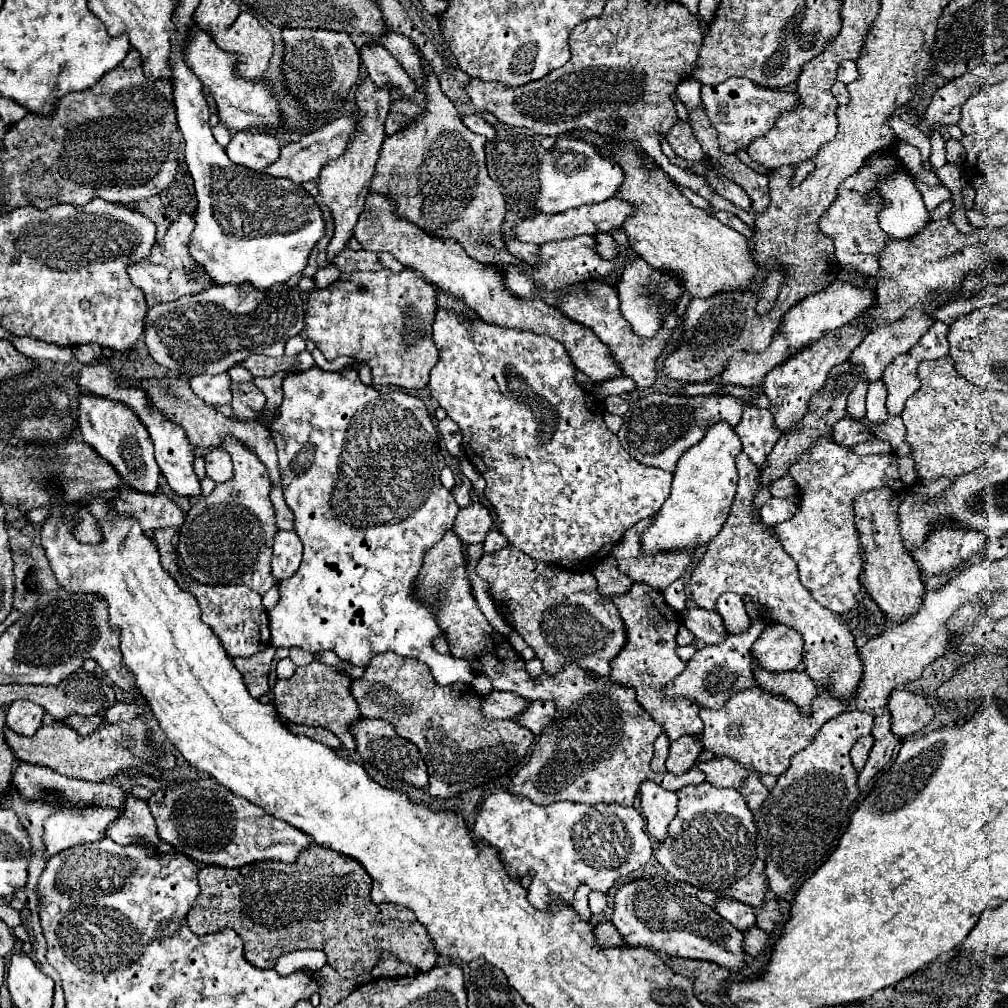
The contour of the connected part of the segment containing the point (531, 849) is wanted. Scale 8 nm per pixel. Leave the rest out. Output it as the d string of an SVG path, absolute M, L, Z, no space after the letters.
M508 791L496 793L486 799L482 811L476 817L476 829L472 829L472 839L476 843L476 849L484 849L484 845L494 847L512 879L522 878L528 869L536 871L536 877L528 889L528 901L544 913L552 913L552 905L556 903L570 907L574 901L574 893L580 885L588 885L592 891L608 895L612 887L620 885L620 877L630 879L648 863L652 855L652 843L644 831L644 817L634 807L582 803L552 803L548 807L538 807L526 797L510 795Z

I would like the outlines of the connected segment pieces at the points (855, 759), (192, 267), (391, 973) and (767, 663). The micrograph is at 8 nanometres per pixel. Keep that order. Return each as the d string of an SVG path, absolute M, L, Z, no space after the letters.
M864 735L864 737L860 737L854 743L854 747L850 751L850 757L852 757L852 765L856 767L856 771L862 771L866 759L868 759L868 753L872 749L872 745L874 745L874 737L872 735Z
M182 213L170 225L170 229L164 235L162 243L158 245L158 249L150 253L150 259L128 267L128 275L130 275L132 283L138 285L140 289L144 289L148 307L176 301L184 295L196 295L196 293L204 291L206 287L214 285L214 281L208 281L208 277L204 277L204 273L200 273L200 269L196 269L196 261L192 261L192 257L188 257L188 237L190 237L190 231L194 229L194 225L196 225L194 217L188 213Z
M384 953L378 965L372 969L372 977L408 977L418 969L410 963L400 963L392 953Z
M766 625L762 635L756 639L750 655L756 657L762 669L770 673L792 671L802 663L802 637L794 629L784 625Z

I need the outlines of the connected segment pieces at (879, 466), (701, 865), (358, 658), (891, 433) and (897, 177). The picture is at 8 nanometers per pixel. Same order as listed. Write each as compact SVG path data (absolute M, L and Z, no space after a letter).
M820 439L808 453L804 453L792 467L790 475L800 487L800 507L792 515L792 519L782 521L774 527L776 537L784 551L798 563L800 581L808 587L814 599L826 601L826 609L834 613L846 613L856 605L856 593L860 591L860 575L864 571L864 553L860 545L860 535L856 533L854 523L854 499L858 493L866 493L872 489L912 489L918 483L916 465L910 457L882 457L868 455L858 457L852 449L838 445L834 439Z
M710 783L700 785L688 785L678 791L678 813L668 829L668 839L660 843L658 851L658 863L676 879L688 881L690 885L698 889L708 891L726 891L734 881L740 877L746 877L750 873L754 861L756 861L756 827L754 827L754 815L748 809L746 801L742 799L742 793L736 793L736 789L718 789Z
M312 367L312 369L302 371L302 373L290 373L284 379L282 389L284 389L284 401L278 407L278 413L270 421L260 419L260 423L272 433L272 439L276 443L284 499L286 499L288 507L294 511L294 531L298 533L298 537L304 545L304 559L302 559L302 565L294 577L280 581L280 601L276 603L276 607L272 611L268 611L272 645L288 647L288 649L300 647L302 651L308 651L308 653L332 649L340 659L346 659L352 665L368 665L376 653L394 651L396 655L424 661L430 667L438 685L472 683L476 673L472 673L472 667L464 659L454 659L454 657L442 655L434 649L434 639L444 637L444 631L438 625L438 617L436 617L434 609L424 605L416 597L416 577L420 575L426 551L432 545L436 545L442 539L442 535L454 525L456 513L460 511L460 507L456 505L456 501L452 497L452 491L448 491L440 483L440 471L444 467L444 457L440 453L438 435L436 435L436 429L430 421L426 405L418 397L396 391L396 389L394 391L382 391L382 389L372 389L372 387L364 385L352 367L344 367L342 371L336 371L336 373L322 371L318 367Z
M888 417L886 423L878 427L874 427L868 419L862 419L862 423L868 425L878 439L888 441L894 447L896 455L910 455L912 449L908 449L908 441L904 441L904 423L900 417Z
M894 173L894 177L880 177L878 185L884 199L888 201L888 207L884 207L878 214L879 225L884 229L884 233L888 233L894 239L908 239L916 235L920 229L924 229L924 225L930 221L930 215L924 207L922 195L914 187L914 181L912 177L908 177L908 173Z

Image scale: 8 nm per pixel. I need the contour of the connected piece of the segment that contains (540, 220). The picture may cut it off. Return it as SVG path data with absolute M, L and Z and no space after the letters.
M612 197L604 203L594 203L594 205L582 205L578 209L570 209L564 213L556 213L556 215L546 215L540 213L532 219L522 221L514 231L516 231L516 239L518 241L526 241L526 243L548 243L548 241L562 241L562 239L572 239L578 235L596 235L598 231L612 231L612 229L620 229L622 223L632 217L632 213L636 207L628 201L622 201L620 197Z

